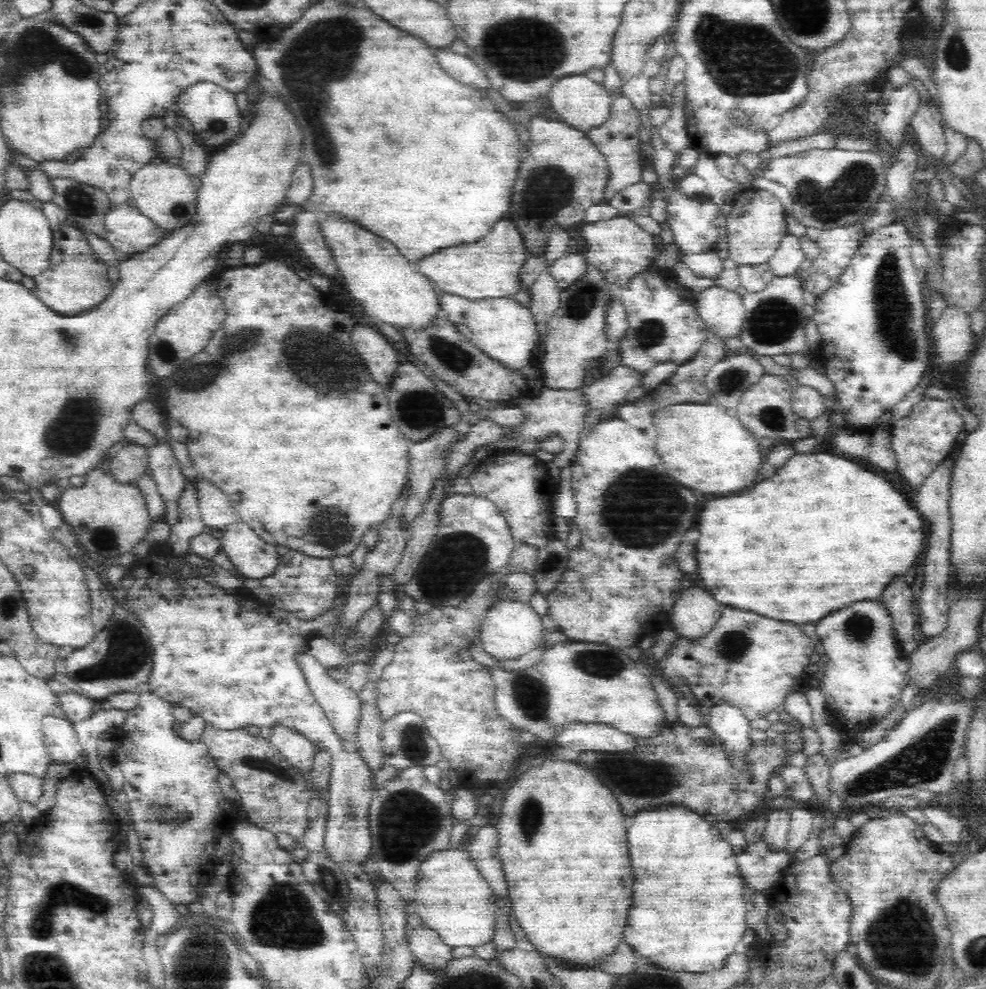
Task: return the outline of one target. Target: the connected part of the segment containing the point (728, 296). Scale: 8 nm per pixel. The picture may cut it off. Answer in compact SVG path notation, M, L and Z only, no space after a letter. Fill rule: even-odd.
M713 285L694 293L700 317L710 325L714 323L722 335L736 336L745 318L742 295L736 290Z

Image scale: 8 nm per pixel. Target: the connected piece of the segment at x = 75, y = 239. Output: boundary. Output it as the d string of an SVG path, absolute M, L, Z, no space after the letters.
M64 225L60 230L54 232L54 244L50 255L50 266L44 272L34 277L37 282L35 293L52 309L64 314L82 313L92 307L97 307L102 300L111 293L114 283L107 276L107 266L102 259L95 254L89 238L85 235L85 230L77 225Z

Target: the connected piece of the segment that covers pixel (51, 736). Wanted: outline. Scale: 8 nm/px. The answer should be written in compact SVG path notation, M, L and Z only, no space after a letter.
M44 714L41 718L41 731L53 762L74 761L82 751L82 744L78 741L78 734L72 722L60 714Z

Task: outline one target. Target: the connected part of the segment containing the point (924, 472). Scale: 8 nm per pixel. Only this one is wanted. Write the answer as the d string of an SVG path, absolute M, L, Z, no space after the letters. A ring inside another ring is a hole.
M924 398L914 404L910 414L896 420L890 427L888 445L893 453L895 471L910 485L915 497L936 464L956 447L956 437L963 424L962 417L946 400ZM917 492L917 493L916 493Z

